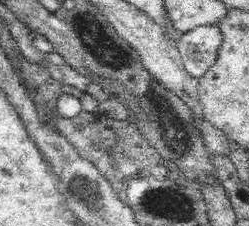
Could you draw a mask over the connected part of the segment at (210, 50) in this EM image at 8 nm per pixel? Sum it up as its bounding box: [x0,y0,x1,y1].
[176,25,223,78]

